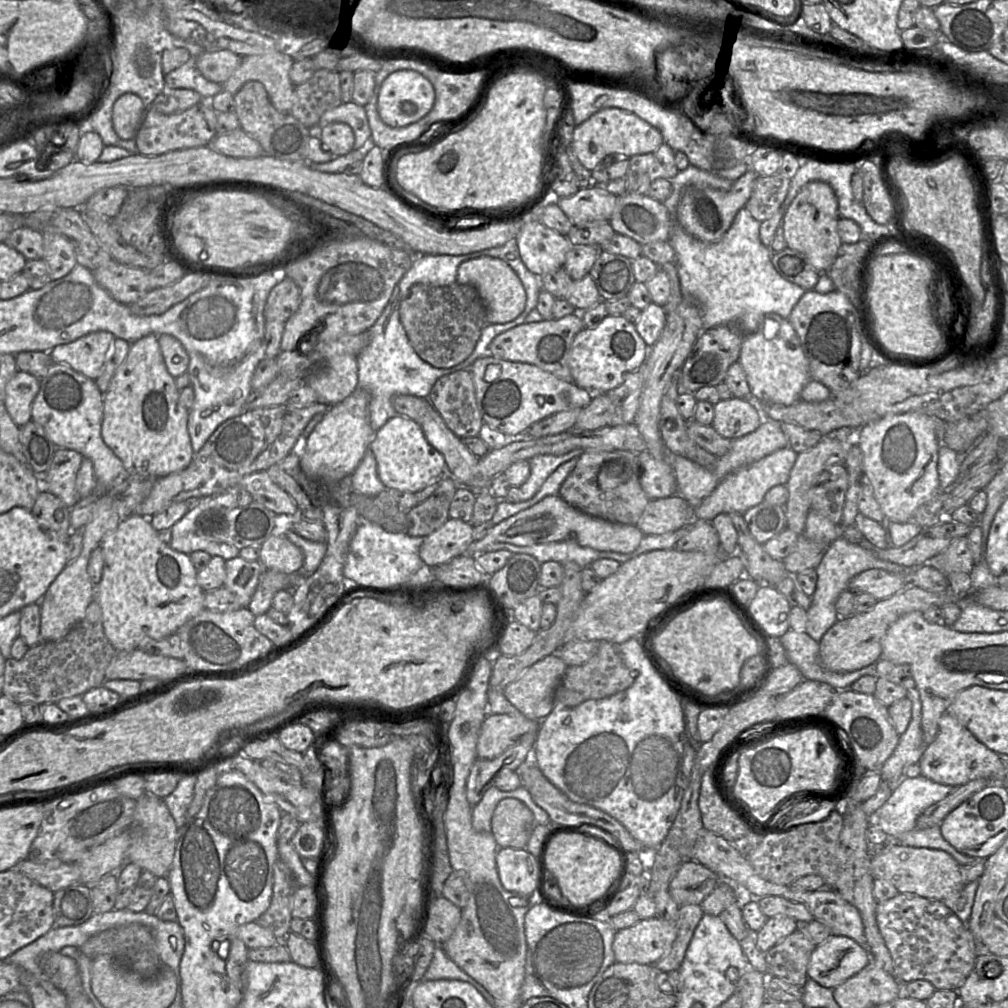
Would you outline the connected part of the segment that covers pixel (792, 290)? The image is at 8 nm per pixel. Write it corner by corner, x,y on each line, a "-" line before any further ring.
691,164
669,181
672,192
663,202
672,219
668,243
675,251
682,296
691,296
698,302
703,329
726,325
744,335
755,332
767,314
777,314
788,319
806,290
777,273
771,262
771,249
760,240
761,222
755,220
745,206
738,211
721,240
714,243
705,243
694,238
676,222
676,210
687,186
708,186
728,191
734,181
715,176

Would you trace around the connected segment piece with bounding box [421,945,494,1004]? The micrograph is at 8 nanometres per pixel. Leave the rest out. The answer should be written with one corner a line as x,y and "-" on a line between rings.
437,945
433,959
421,981
434,981
440,979
453,979
467,982
474,986
488,1003
494,1003
493,996
480,983
454,963
441,946

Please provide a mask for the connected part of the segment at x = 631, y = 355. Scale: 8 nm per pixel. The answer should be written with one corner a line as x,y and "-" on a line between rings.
608,315
597,327
584,328
574,337
568,356
571,381
593,393
607,393
621,385
629,374
641,368
649,349
633,323
622,315

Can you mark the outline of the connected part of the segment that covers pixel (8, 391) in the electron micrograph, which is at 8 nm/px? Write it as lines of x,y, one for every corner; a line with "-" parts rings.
18,370
5,389
4,406
17,426
32,420
31,408
40,389
40,379

